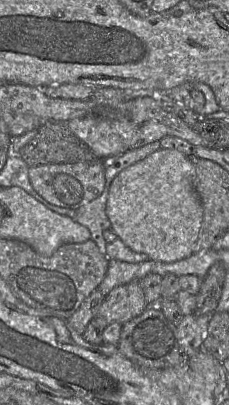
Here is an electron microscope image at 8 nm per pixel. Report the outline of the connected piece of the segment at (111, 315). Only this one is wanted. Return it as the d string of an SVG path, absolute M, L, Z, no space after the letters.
M134 280L112 289L96 317L104 320L106 326L111 323L123 325L141 315L148 307L140 281Z

